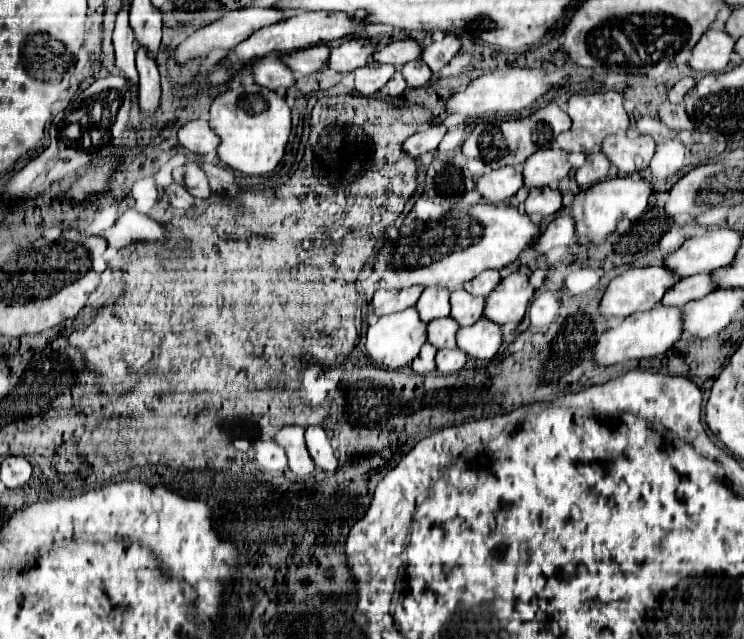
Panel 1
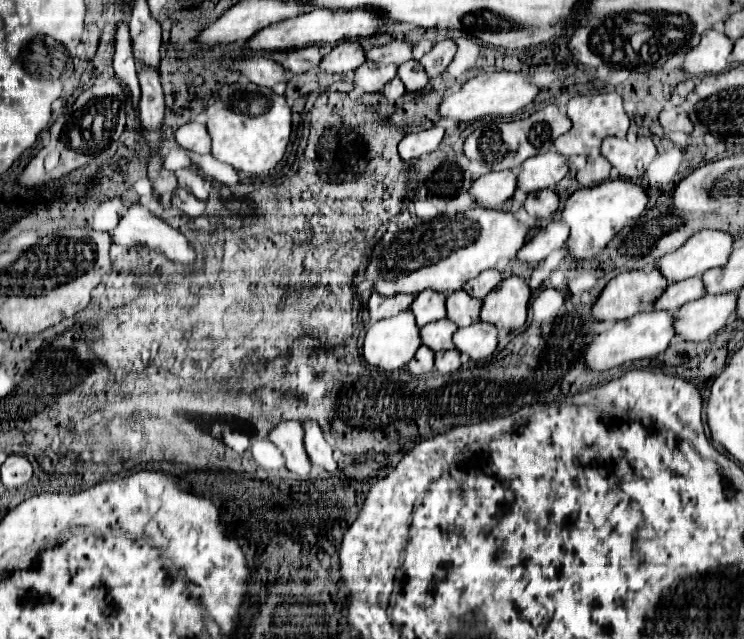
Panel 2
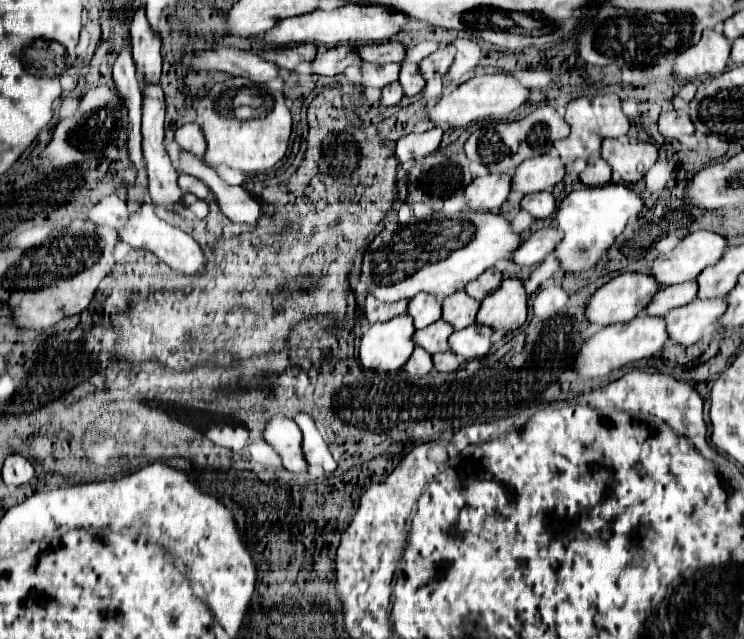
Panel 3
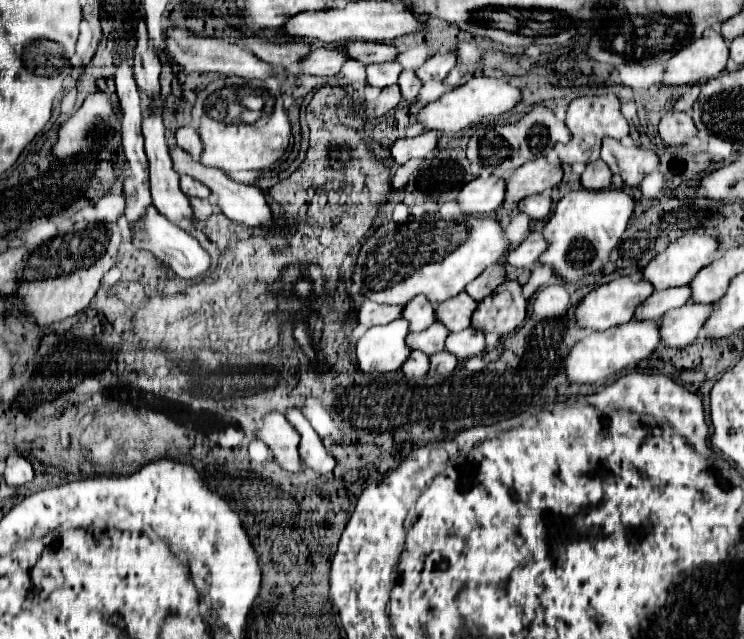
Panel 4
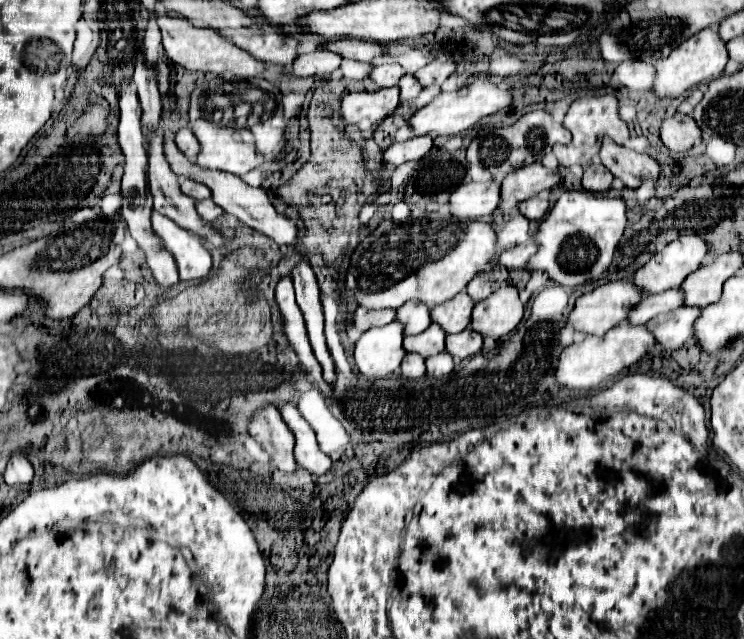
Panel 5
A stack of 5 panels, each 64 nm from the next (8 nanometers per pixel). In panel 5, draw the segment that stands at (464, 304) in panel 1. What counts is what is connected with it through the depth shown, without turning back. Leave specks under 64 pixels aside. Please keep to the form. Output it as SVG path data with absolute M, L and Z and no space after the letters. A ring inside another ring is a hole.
M466 292L456 294L452 300L436 306L430 310L432 322L440 324L446 334L458 334L470 324L470 312L474 308L474 302Z

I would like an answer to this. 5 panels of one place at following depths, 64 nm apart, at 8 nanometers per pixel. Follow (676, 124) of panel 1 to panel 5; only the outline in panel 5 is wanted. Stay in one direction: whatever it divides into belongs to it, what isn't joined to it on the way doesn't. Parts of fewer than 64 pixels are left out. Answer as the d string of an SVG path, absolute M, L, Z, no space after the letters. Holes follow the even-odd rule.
M676 114L672 118L666 118L660 126L660 138L664 146L672 152L688 152L694 148L694 144L702 138L702 130L694 122L692 116Z

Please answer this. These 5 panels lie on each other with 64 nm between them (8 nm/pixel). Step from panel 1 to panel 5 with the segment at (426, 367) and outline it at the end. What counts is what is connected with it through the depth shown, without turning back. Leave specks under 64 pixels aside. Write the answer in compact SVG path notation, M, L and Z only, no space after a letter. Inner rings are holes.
M406 354L400 366L400 372L404 378L422 378L426 374L426 366L424 366L424 358L422 356L412 356Z

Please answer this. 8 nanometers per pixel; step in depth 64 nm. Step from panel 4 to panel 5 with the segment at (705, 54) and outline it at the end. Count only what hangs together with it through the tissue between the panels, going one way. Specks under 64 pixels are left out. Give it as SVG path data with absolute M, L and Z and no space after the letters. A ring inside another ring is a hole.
M704 28L696 36L690 36L688 40L678 44L666 58L658 58L654 62L656 78L654 78L654 84L652 84L652 92L658 98L678 98L686 90L694 88L698 84L708 84L708 82L720 78L726 62L728 62L726 44L720 40L720 36L714 30Z

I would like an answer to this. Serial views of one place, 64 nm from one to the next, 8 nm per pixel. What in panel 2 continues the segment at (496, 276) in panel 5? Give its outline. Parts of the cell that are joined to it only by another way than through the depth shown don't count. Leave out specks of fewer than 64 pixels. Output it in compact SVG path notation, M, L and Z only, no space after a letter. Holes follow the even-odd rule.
M488 270L488 272L482 272L478 278L470 280L464 290L474 296L474 298L486 298L498 284L502 282L502 276L498 270Z

